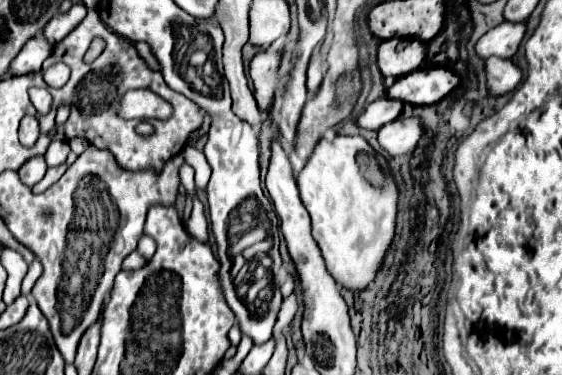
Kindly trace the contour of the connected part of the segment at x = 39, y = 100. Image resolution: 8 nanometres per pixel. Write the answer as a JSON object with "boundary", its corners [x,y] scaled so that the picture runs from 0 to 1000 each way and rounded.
{"boundary":[[[55,232],[52,237],[53,267],[71,307],[84,304],[93,280],[93,256],[82,237]]]}

